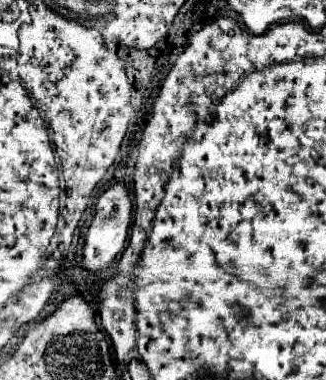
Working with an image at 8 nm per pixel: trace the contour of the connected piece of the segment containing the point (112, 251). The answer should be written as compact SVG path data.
M113 183L97 201L95 217L89 225L87 237L85 237L85 251L83 251L83 267L91 271L101 271L111 265L111 261L117 257L117 253L123 251L127 231L131 225L133 215L133 203L131 203L131 191L125 183Z

